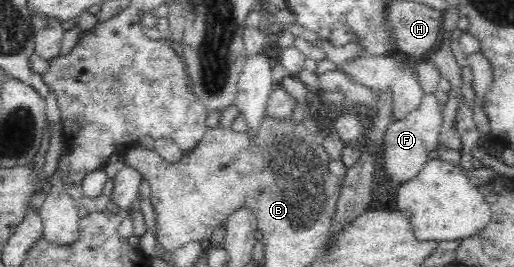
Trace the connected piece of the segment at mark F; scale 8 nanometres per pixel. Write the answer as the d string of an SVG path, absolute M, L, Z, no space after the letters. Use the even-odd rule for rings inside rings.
M433 92L424 93L421 103L405 119L398 119L387 125L380 161L384 161L387 168L385 174L390 181L393 181L395 188L399 189L399 185L415 178L415 175L429 161L429 151L434 149L439 142L441 124L443 124L442 104Z

